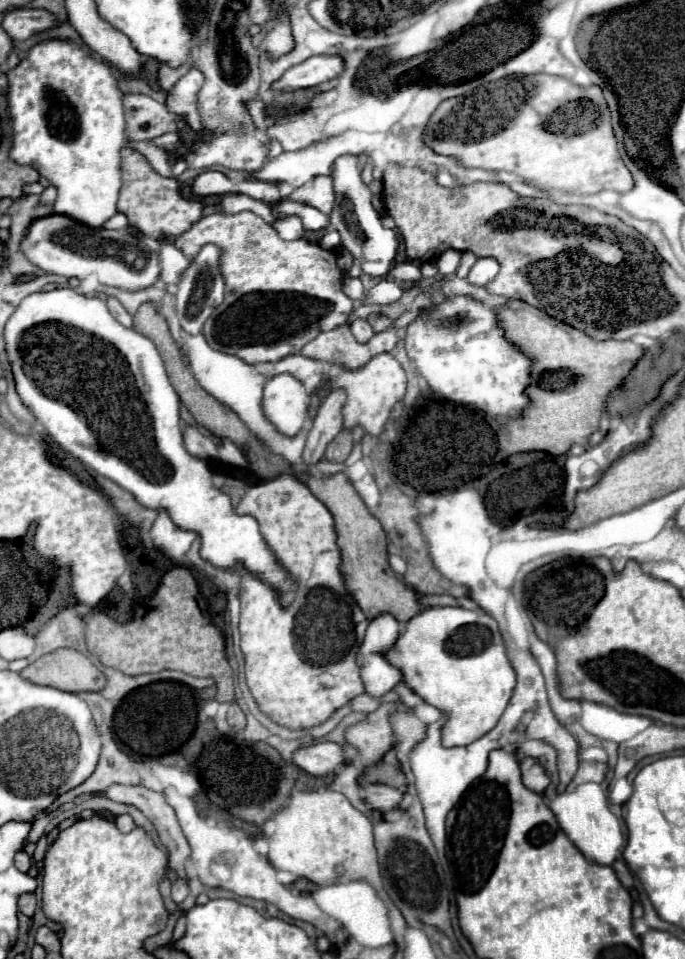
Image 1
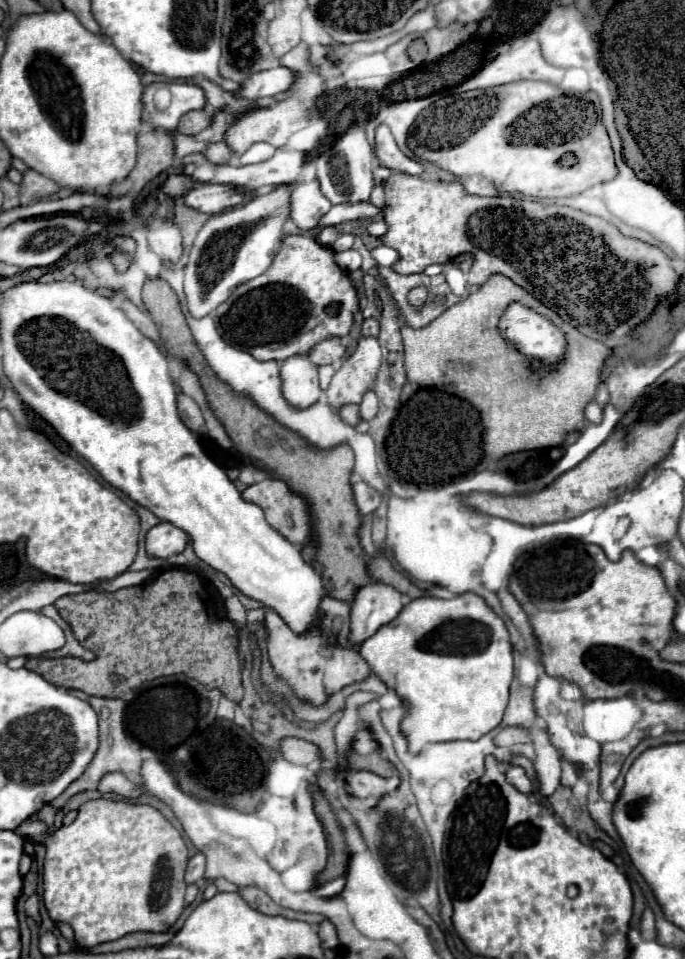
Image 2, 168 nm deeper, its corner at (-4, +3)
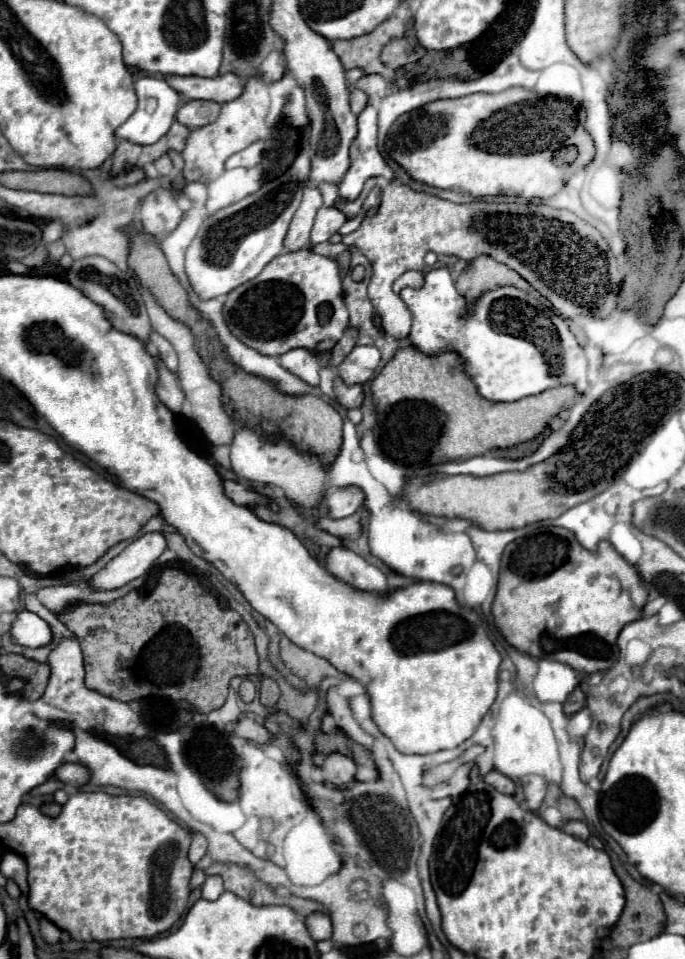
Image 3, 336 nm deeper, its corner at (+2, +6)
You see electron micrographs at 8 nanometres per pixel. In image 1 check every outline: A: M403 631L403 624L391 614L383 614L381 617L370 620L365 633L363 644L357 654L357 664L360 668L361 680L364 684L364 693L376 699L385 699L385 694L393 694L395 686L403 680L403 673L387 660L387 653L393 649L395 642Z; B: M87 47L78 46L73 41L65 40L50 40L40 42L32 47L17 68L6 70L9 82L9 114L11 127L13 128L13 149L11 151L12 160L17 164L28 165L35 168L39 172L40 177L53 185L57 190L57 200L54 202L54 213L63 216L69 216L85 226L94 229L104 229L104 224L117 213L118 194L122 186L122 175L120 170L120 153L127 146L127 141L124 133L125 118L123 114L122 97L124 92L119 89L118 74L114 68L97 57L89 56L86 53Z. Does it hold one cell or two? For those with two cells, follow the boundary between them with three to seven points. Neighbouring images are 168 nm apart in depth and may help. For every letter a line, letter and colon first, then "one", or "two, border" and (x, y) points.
A: one
B: one

